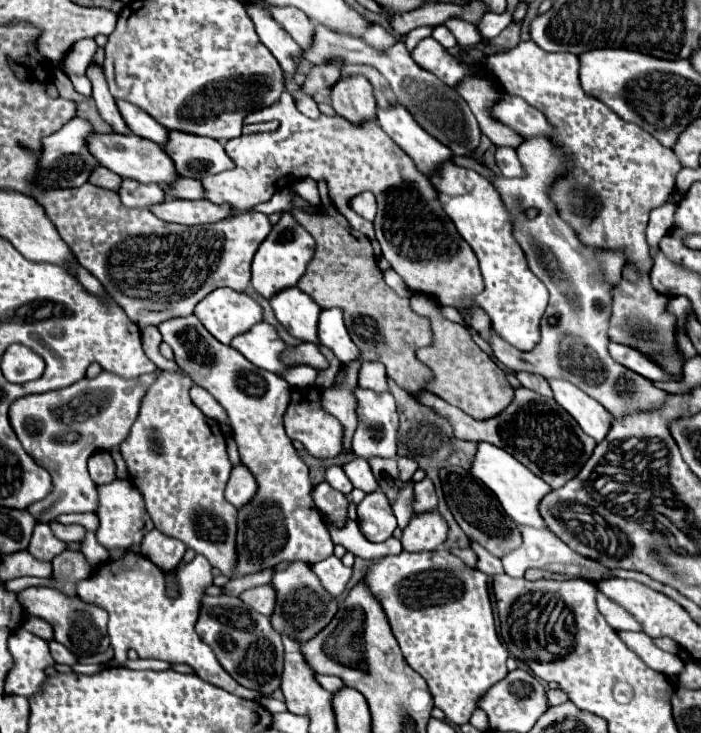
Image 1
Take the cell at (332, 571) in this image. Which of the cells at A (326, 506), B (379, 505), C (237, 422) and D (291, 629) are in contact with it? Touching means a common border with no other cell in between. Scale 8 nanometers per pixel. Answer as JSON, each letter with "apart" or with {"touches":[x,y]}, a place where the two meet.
{"A":"apart","B":"apart","C":{"touches":[322,560]},"D":{"touches":[322,584]}}

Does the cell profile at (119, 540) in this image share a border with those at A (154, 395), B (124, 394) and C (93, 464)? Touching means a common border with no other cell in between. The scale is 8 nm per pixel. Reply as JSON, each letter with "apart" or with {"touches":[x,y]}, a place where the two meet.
{"A":{"touches":[143,499]},"B":{"touches":[97,499]},"C":{"touches":[108,483]}}

